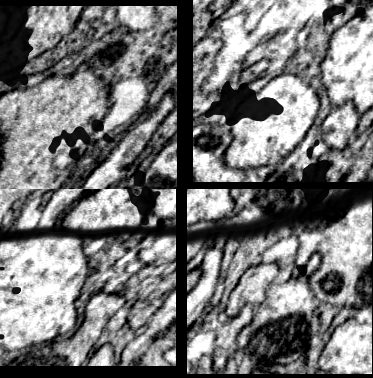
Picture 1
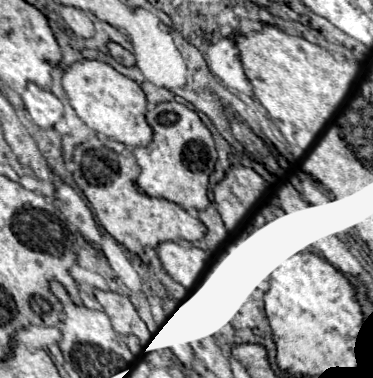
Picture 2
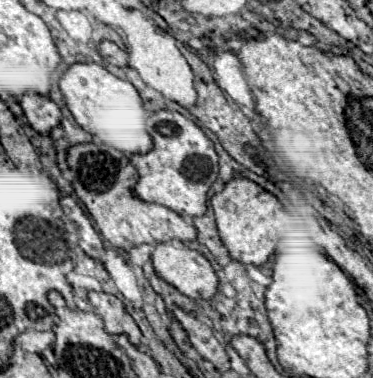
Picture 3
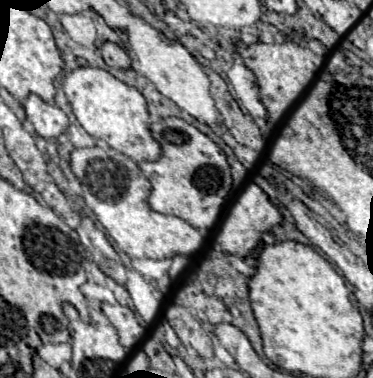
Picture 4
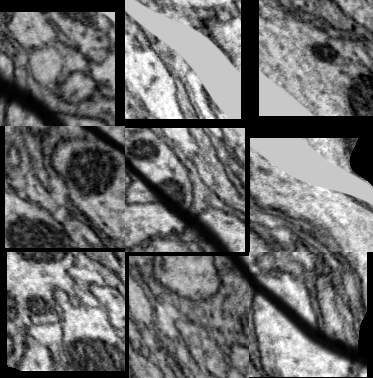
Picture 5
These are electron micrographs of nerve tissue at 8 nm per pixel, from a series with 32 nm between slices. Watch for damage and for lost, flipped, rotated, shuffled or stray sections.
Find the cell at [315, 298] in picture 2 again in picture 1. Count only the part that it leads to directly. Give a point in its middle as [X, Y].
[30, 280]

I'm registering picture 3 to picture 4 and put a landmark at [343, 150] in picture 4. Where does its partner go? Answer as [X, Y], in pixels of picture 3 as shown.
[354, 159]

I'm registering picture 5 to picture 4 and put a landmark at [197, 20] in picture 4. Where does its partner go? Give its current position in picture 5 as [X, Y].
[180, 4]

